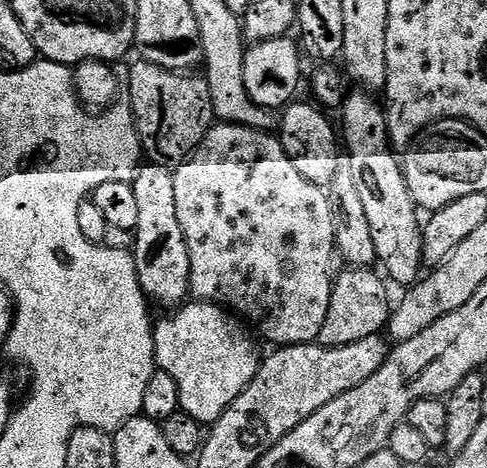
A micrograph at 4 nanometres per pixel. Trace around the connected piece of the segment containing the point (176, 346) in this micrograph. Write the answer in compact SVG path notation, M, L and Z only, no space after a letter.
M188 302L164 316L167 317L160 324L158 321L153 328L156 365L177 382L177 390L181 390L179 407L182 411L205 426L216 424L221 414L225 414L229 405L247 389L249 382L253 382L259 369L261 355L251 341L252 333L228 309L217 304Z

